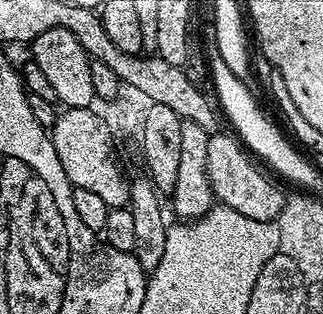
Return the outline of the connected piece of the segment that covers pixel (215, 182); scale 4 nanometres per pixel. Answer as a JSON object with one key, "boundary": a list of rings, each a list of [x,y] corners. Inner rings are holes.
{"boundary":[[[219,133],[209,136],[206,151],[206,171],[210,179],[213,198],[219,204],[225,205],[227,209],[238,211],[238,215],[246,215],[250,219],[259,221],[276,221],[283,209],[285,191],[272,185],[273,178],[267,172],[260,173],[261,166],[253,160],[250,153],[250,158],[248,158],[247,151],[234,138]]]}

